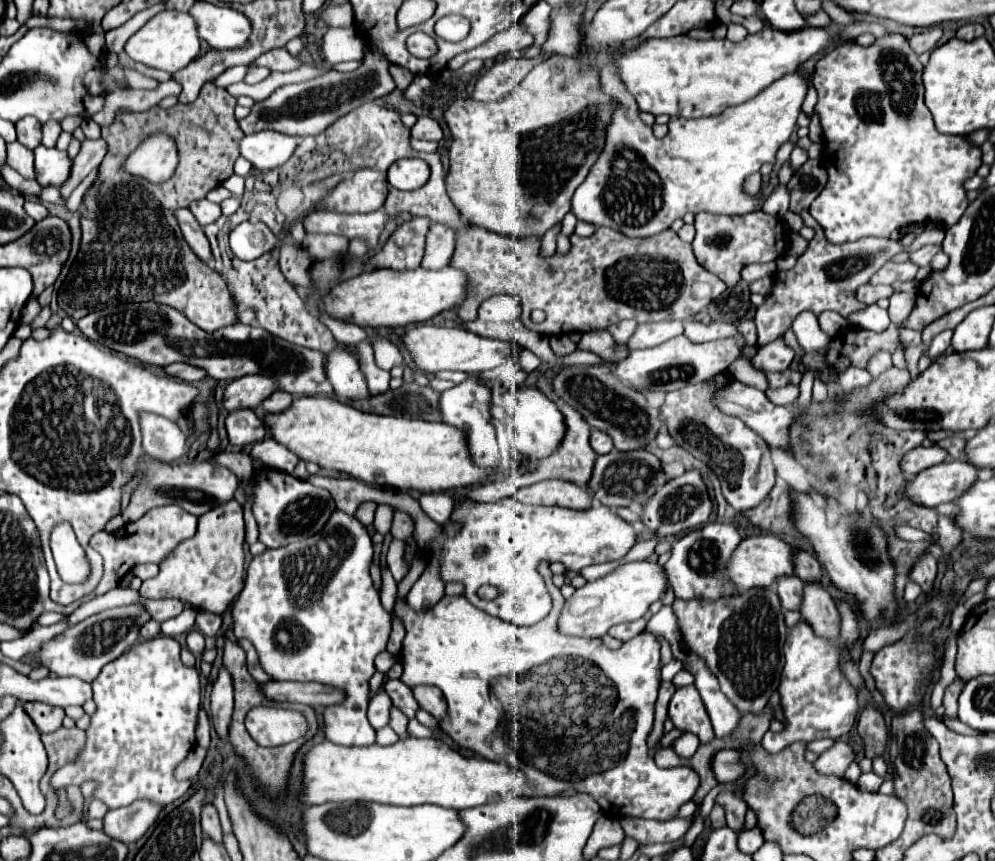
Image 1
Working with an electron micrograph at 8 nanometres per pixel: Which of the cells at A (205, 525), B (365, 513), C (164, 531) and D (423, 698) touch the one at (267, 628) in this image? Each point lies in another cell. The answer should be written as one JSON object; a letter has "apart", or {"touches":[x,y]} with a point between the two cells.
{"A":{"touches":[240,590]},"B":{"touches":[360,521]},"C":"apart","D":"apart"}

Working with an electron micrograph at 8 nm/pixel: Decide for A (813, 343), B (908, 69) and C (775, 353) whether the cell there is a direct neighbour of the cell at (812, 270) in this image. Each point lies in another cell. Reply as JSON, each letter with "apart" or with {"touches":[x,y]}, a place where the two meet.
{"A":{"touches":[800,313]},"B":{"touches":[844,242]},"C":{"touches":[770,342]}}

